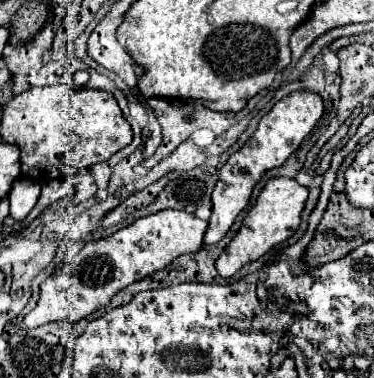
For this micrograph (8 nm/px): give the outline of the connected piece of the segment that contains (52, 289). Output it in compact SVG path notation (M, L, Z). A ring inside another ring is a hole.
M163 210L143 216L111 236L87 242L71 262L63 264L55 270L55 274L41 282L39 302L29 314L25 314L23 324L27 328L37 328L55 320L69 320L71 324L79 322L81 318L107 306L109 300L125 286L163 270L181 254L201 250L205 230L207 222L199 220L195 214Z

